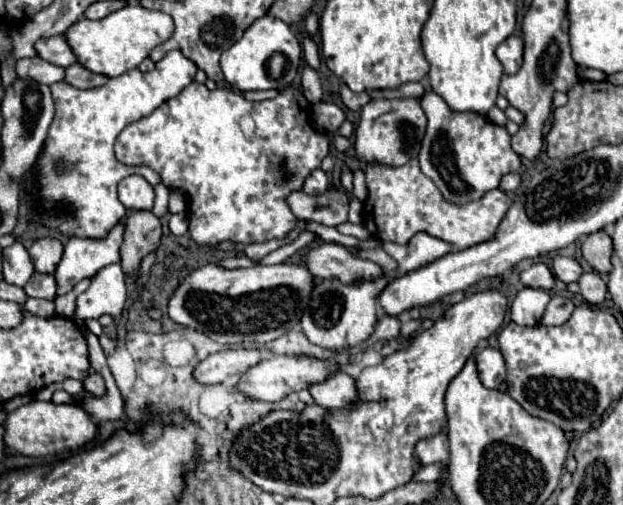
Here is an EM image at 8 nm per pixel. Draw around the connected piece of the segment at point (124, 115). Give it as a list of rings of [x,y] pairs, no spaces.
[[[169,51],[161,61],[155,63],[153,71],[141,73],[139,69],[131,69],[125,75],[109,79],[103,87],[95,89],[75,89],[69,83],[55,83],[51,87],[53,99],[55,99],[55,117],[49,129],[49,135],[45,139],[43,151],[35,161],[35,173],[31,179],[35,179],[37,189],[27,195],[33,221],[37,225],[57,229],[59,233],[67,237],[85,237],[85,239],[103,239],[107,233],[127,217],[127,209],[117,199],[117,183],[127,175],[141,175],[151,185],[161,183],[161,177],[149,169],[149,167],[127,167],[115,161],[113,143],[117,135],[129,125],[135,123],[147,115],[151,115],[159,105],[163,105],[167,99],[177,97],[193,79],[197,73],[197,65],[193,65],[191,59],[187,59],[181,51]]]

